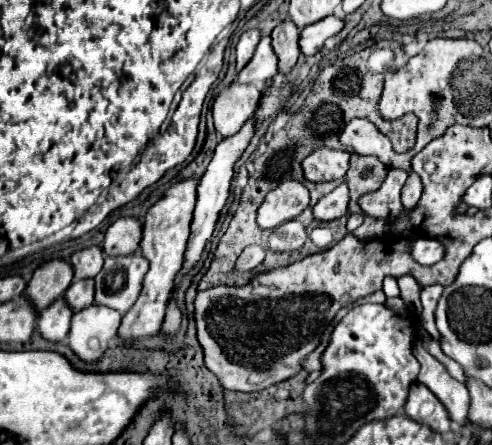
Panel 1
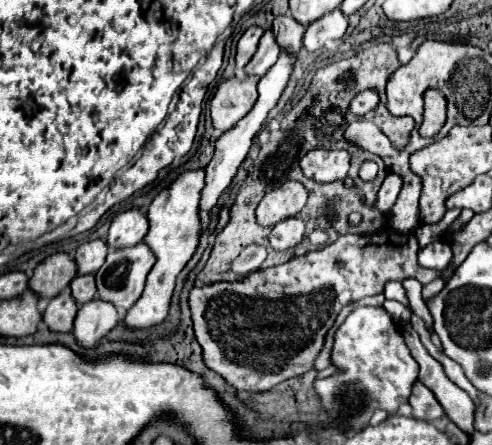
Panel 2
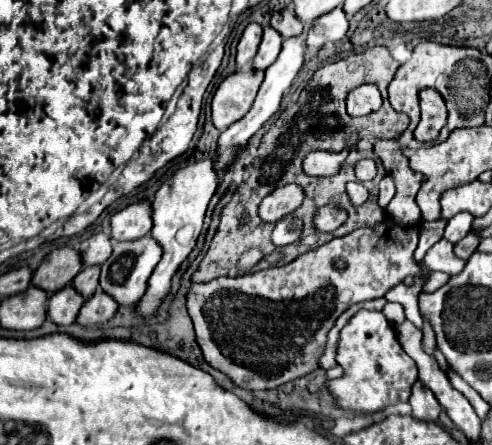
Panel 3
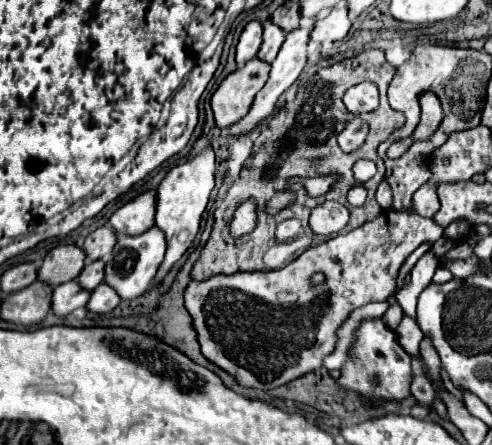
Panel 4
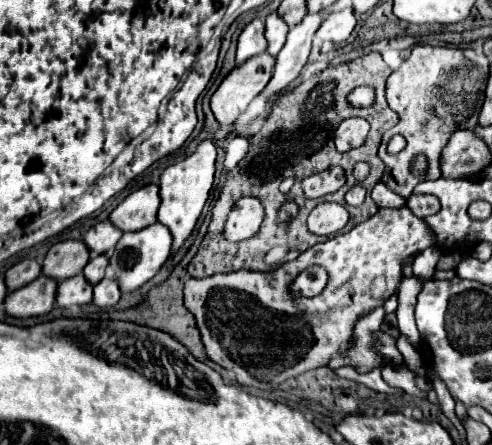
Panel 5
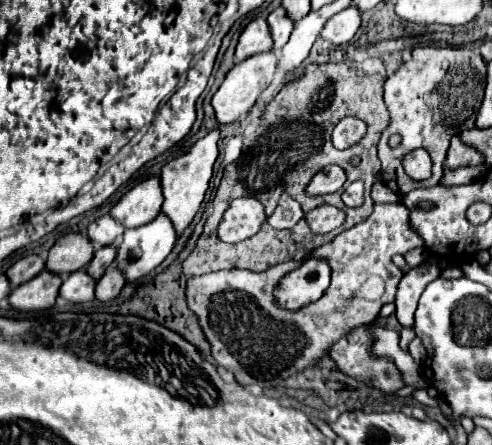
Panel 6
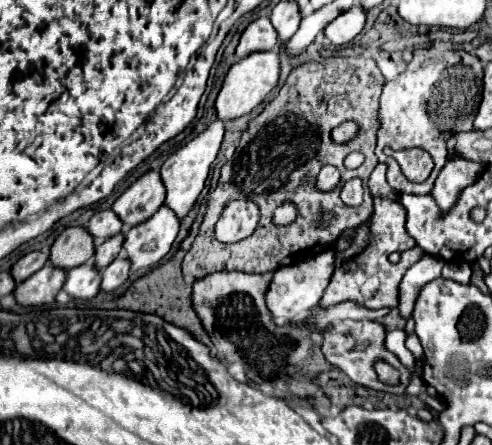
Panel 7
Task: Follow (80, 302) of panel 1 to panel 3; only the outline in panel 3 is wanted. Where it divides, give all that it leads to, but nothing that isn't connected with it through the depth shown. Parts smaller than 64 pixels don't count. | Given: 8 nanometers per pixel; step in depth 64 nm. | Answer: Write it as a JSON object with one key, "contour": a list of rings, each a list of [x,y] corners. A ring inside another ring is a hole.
{"contour":[[[92,266],[92,268],[80,270],[80,274],[72,280],[72,284],[88,300],[98,288],[98,278],[100,278],[100,266]]]}

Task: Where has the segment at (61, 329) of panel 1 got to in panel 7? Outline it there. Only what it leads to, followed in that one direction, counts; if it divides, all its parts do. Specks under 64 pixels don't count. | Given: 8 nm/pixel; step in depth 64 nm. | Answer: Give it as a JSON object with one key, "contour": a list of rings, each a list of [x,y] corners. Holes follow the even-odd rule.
{"contour":[[[82,264],[72,270],[68,270],[68,278],[64,284],[64,290],[72,298],[90,300],[100,292],[100,272],[94,268],[94,264]]]}

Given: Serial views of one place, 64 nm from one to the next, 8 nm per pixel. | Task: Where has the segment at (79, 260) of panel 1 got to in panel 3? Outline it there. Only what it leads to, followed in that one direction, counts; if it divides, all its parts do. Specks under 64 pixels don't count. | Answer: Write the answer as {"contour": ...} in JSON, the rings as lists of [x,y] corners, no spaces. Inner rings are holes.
{"contour":[[[96,232],[88,240],[84,240],[84,244],[80,244],[80,256],[88,266],[102,264],[104,260],[110,258],[110,254],[112,254],[112,238],[104,232]]]}

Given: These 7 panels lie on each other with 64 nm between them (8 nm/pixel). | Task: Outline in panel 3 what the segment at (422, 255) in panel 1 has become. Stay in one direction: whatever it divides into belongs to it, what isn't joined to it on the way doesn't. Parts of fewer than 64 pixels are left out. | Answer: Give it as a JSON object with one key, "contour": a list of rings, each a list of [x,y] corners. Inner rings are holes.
{"contour":[[[442,238],[426,252],[422,264],[428,266],[430,270],[440,270],[440,272],[446,272],[446,274],[454,276],[454,274],[460,274],[464,270],[466,260],[456,258],[454,252],[452,252],[452,242]]]}

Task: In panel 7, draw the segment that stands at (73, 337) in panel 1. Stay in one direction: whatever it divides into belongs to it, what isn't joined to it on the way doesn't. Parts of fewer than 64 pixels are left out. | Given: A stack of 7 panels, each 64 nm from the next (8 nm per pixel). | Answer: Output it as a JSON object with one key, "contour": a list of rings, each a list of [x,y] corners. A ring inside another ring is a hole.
{"contour":[[[124,256],[116,258],[108,268],[102,270],[102,286],[100,288],[104,292],[114,292],[128,280],[128,272],[130,272],[128,260],[124,260]]]}

